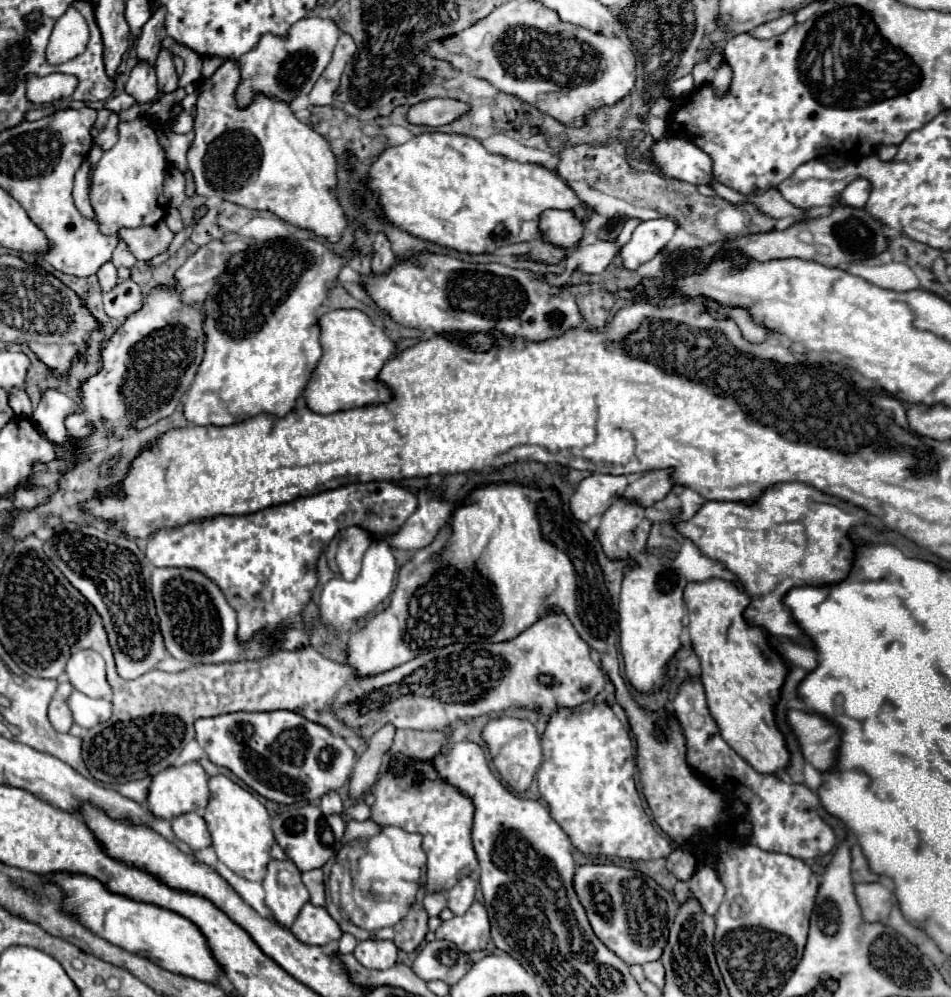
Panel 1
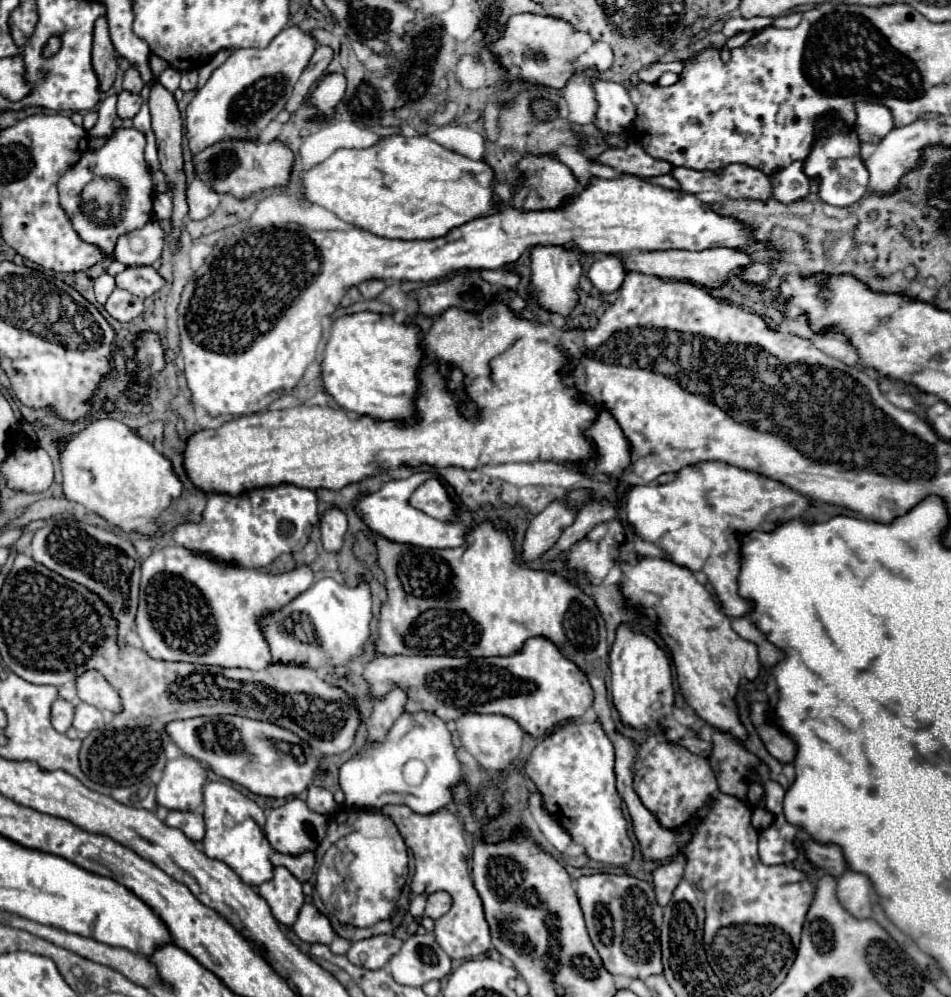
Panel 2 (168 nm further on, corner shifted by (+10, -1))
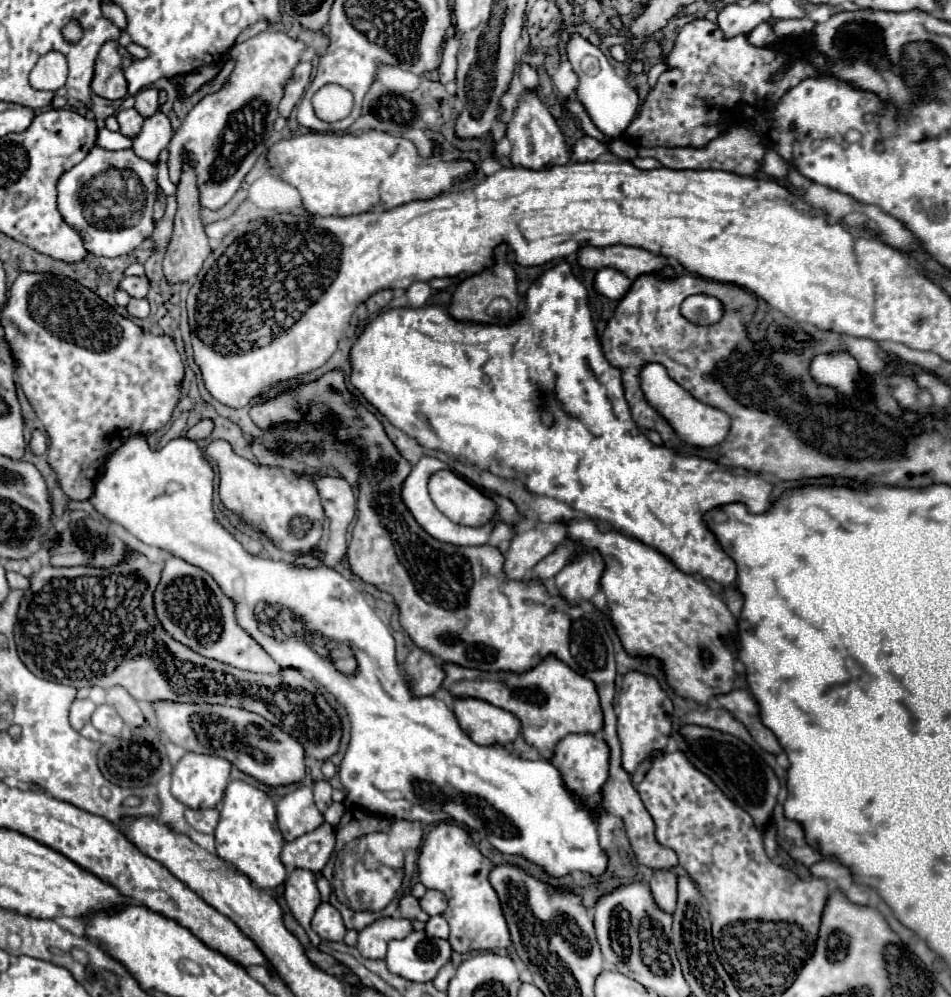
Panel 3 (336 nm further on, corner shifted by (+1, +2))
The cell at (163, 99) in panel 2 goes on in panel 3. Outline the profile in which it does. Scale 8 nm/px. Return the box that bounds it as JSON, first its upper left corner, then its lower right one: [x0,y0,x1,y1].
[164,155,210,283]

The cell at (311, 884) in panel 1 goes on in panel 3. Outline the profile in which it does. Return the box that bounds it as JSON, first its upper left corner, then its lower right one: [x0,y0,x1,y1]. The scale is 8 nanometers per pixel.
[280,823,334,873]

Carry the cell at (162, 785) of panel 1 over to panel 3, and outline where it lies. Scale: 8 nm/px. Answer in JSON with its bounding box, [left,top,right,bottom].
[172,753,232,809]

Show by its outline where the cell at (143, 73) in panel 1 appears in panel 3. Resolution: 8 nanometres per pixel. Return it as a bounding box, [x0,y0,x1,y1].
[116,107,144,137]

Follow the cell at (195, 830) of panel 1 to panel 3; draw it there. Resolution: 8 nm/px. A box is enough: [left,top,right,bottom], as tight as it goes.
[186,809,218,833]

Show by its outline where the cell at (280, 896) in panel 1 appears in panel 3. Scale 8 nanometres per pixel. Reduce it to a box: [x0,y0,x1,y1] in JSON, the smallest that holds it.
[284,869,321,946]

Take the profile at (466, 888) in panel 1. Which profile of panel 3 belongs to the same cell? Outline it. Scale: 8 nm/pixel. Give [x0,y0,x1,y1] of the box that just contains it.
[420,891,448,915]

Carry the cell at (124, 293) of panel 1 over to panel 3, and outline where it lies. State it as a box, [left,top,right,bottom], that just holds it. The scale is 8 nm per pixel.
[126,299,150,319]

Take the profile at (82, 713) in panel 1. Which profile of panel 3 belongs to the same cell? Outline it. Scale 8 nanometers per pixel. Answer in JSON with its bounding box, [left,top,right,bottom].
[90,705,124,735]

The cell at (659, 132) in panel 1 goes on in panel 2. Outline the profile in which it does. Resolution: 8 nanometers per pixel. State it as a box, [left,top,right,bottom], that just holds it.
[593,80,635,134]

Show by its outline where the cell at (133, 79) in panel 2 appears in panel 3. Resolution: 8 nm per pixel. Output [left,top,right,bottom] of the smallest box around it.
[134,87,158,117]

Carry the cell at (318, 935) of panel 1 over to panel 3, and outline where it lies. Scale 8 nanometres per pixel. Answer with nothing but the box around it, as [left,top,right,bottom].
[312,903,346,941]

